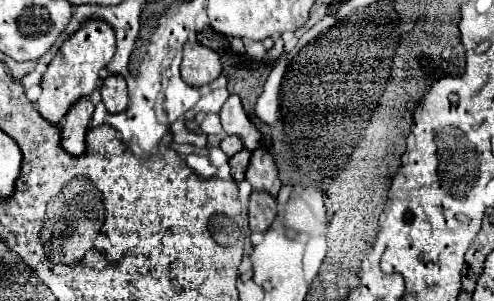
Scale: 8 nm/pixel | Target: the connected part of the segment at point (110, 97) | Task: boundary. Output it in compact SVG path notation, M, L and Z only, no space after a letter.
M107 76L101 86L101 100L111 114L119 114L127 108L127 84L121 76Z

